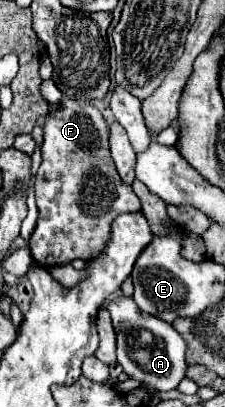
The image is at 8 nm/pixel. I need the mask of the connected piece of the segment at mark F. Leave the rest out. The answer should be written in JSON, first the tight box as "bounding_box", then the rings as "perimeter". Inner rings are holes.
{"bounding_box":[29,97,141,265],"perimeter":[[[65,97],[57,109],[51,109],[45,117],[45,139],[41,145],[43,161],[37,169],[35,177],[35,199],[39,209],[37,227],[29,239],[31,257],[41,265],[61,265],[71,263],[73,259],[93,259],[93,255],[101,253],[105,247],[105,239],[109,239],[111,221],[123,213],[141,213],[141,201],[133,193],[131,185],[123,183],[117,175],[111,151],[109,151],[109,133],[107,123],[101,111],[93,105],[93,101],[77,101]]]}

